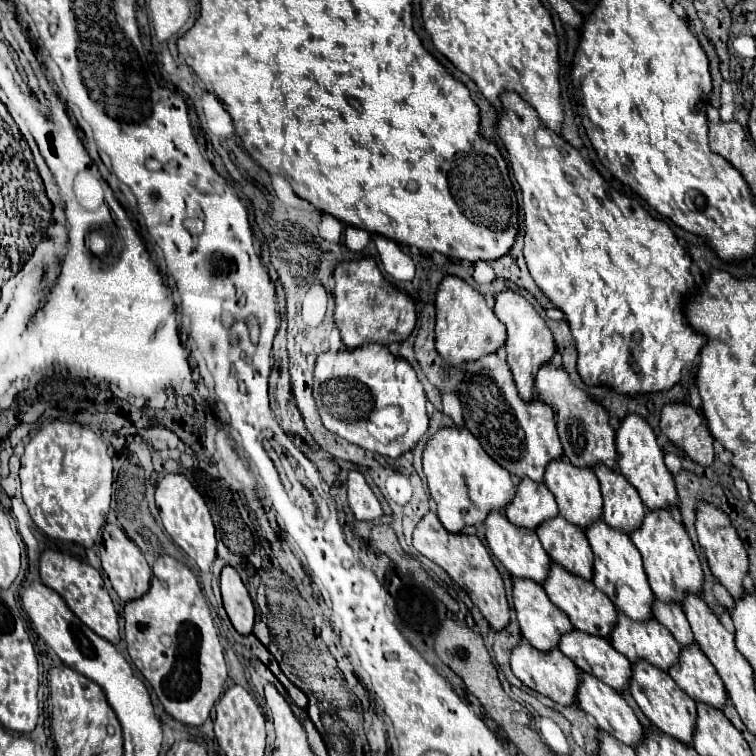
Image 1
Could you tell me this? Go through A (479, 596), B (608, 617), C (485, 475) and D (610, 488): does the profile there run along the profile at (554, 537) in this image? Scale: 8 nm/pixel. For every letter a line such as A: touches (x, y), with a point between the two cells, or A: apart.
A: apart
B: touches (569, 572)
C: apart
D: apart

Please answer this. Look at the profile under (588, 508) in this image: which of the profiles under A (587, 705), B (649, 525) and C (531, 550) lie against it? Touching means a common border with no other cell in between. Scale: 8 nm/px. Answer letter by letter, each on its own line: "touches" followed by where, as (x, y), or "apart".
A: apart
B: apart
C: apart

